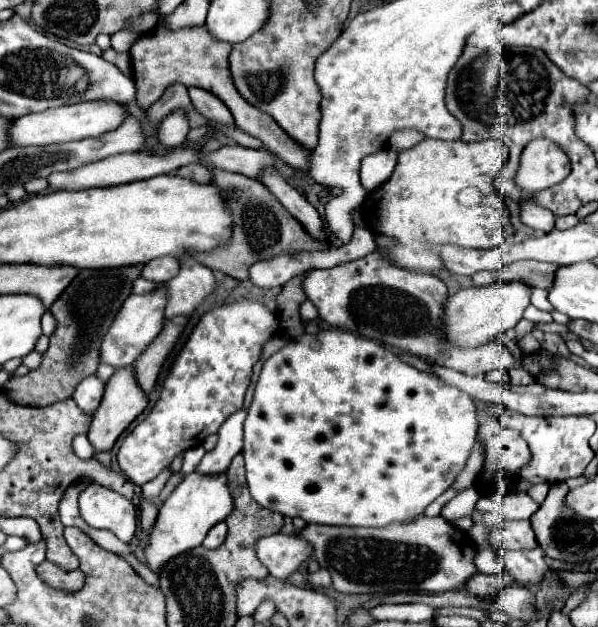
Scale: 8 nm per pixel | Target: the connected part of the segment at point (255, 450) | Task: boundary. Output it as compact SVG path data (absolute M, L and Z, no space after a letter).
M321 330L317 336L305 334L297 340L291 340L285 348L275 352L269 360L265 360L263 370L259 374L251 412L247 410L245 420L245 468L247 468L247 488L253 500L271 510L289 518L303 518L307 524L325 524L325 526L387 526L391 522L407 522L423 514L423 510L459 476L465 468L467 458L477 442L477 408L469 394L459 388L447 384L435 374L425 374L409 364L405 364L399 356L389 352L383 344L363 338L355 332L347 330Z

